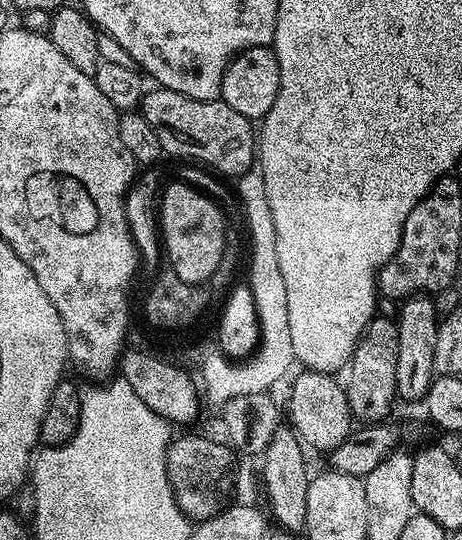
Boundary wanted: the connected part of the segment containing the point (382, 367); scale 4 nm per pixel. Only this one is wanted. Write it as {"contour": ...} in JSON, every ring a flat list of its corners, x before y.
{"contour":[[375,317,362,331,358,350,350,358,350,365,344,371,344,393,348,412,355,423,373,426,387,419,387,414,396,400,396,344,398,332,393,321,385,322]]}

